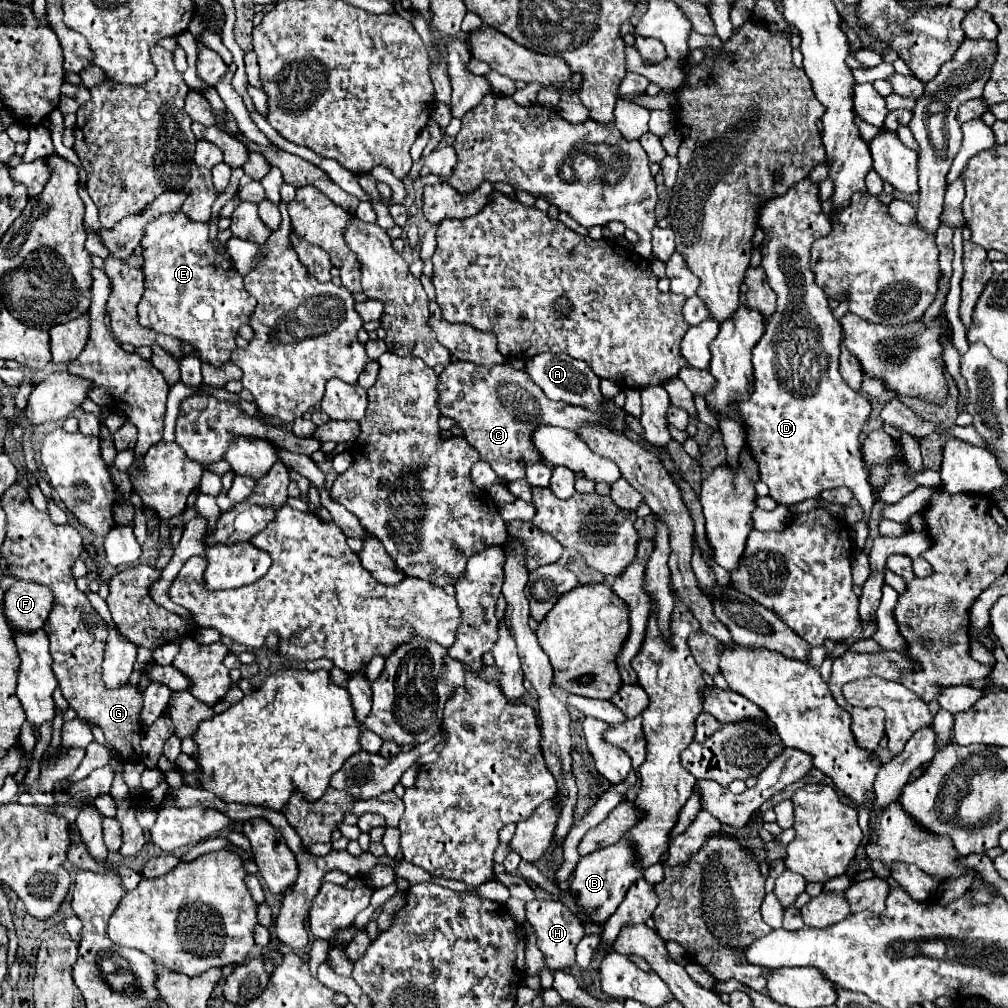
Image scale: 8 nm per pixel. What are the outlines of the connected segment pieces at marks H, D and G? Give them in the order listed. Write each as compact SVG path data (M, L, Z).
M533 900L525 904L525 918L537 934L537 948L545 956L549 970L569 970L575 966L575 946L583 938L583 924L561 900Z
M805 178L793 184L783 196L767 200L759 210L759 228L765 232L765 240L761 242L761 268L767 274L769 286L777 294L777 312L767 320L765 334L753 348L753 368L757 376L755 390L747 402L735 406L747 432L745 442L753 458L759 462L761 480L769 486L771 498L777 504L789 508L807 498L817 498L823 490L845 486L863 506L865 520L869 522L875 496L869 486L869 472L861 458L859 434L867 424L871 404L861 392L851 390L837 370L843 336L841 324L829 310L827 296L815 284L815 276L809 268L811 244L831 232L831 220L821 208L817 182Z
M19 484L11 486L1 496L1 506L7 512L7 542L3 542L3 558L9 574L17 580L45 584L55 596L53 610L47 622L43 624L43 630L51 642L53 672L59 680L63 698L75 710L79 720L89 726L99 726L105 738L121 754L121 758L129 760L129 748L135 748L135 738L141 738L139 712L143 706L143 696L141 692L137 692L135 686L109 690L101 682L101 662L107 640L107 626L97 614L97 610L91 606L87 594L75 588L75 578L71 574L73 562L83 552L81 532L71 524L53 524L47 512L39 512L31 504L27 490Z

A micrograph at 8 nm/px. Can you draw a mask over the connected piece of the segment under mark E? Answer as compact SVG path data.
M179 210L147 224L141 248L145 294L137 306L139 324L191 344L203 364L221 368L237 348L235 336L239 326L249 320L257 304L245 290L243 276L235 272L227 246L209 242L209 226L189 220Z

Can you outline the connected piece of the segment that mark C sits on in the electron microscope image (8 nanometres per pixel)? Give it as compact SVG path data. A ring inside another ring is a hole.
M452 362L439 376L437 390L439 412L455 420L463 430L463 438L479 452L481 460L485 460L499 478L507 478L509 482L525 478L527 464L543 462L543 456L539 456L539 450L531 444L535 428L541 428L543 424L577 430L591 422L607 426L619 434L625 434L627 430L627 412L613 400L603 398L603 414L561 400L549 400L525 370L517 370L511 364L487 368L471 362Z

